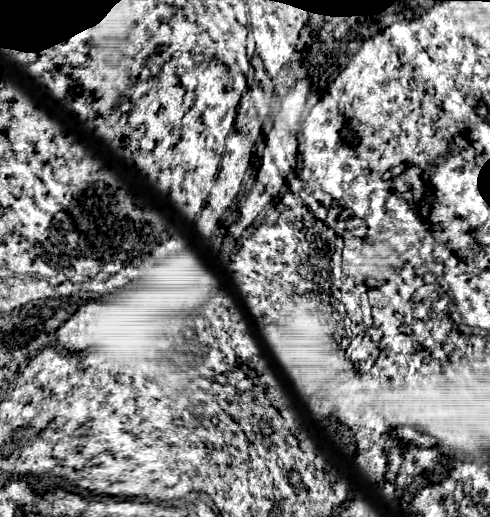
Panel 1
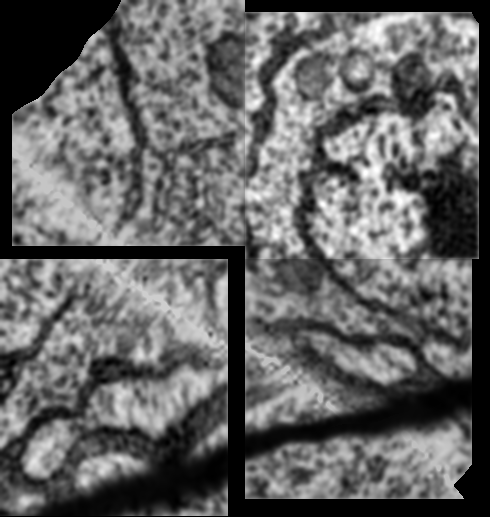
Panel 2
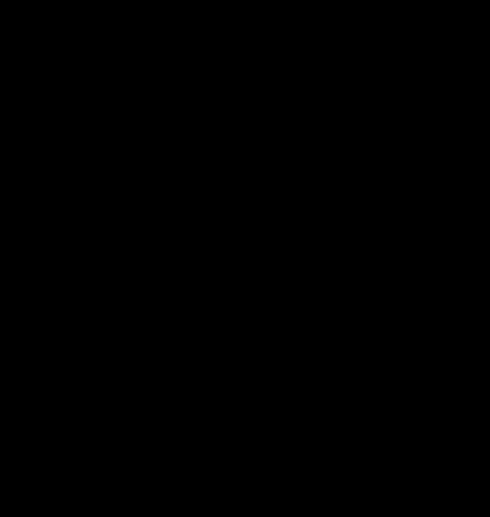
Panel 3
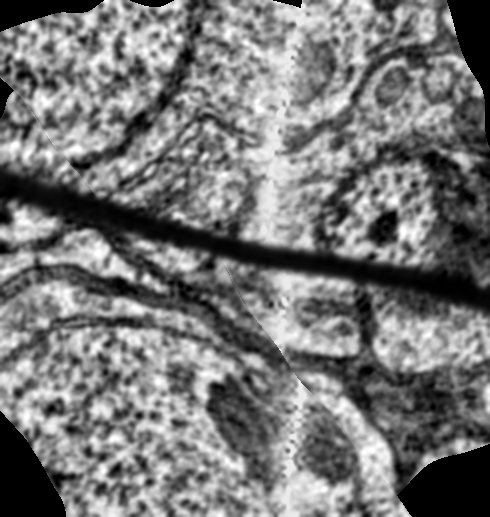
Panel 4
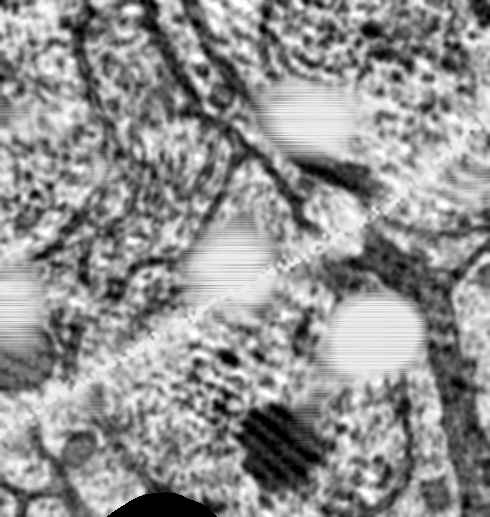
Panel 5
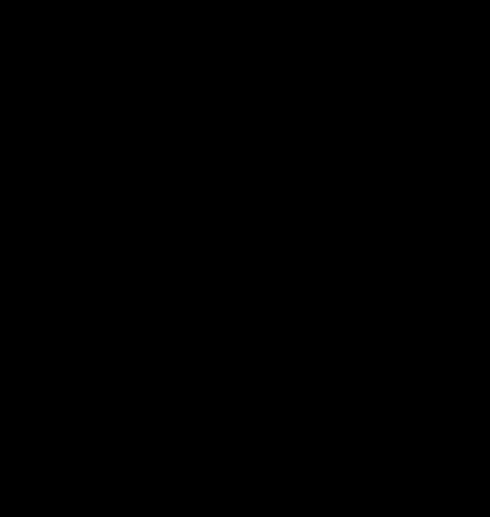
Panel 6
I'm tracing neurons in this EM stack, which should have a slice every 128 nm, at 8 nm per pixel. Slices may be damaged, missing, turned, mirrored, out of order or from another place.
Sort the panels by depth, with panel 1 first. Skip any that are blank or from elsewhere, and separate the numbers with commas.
1, 4, 2, 5

